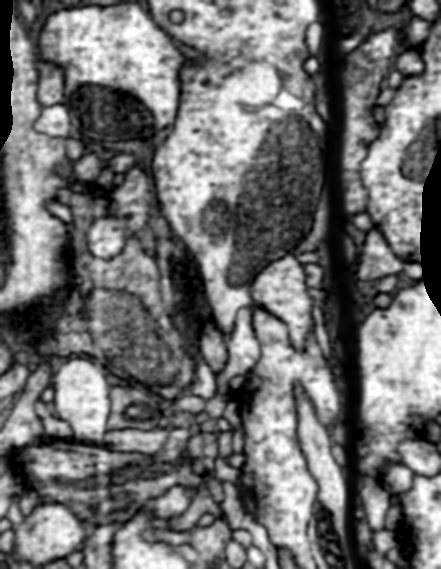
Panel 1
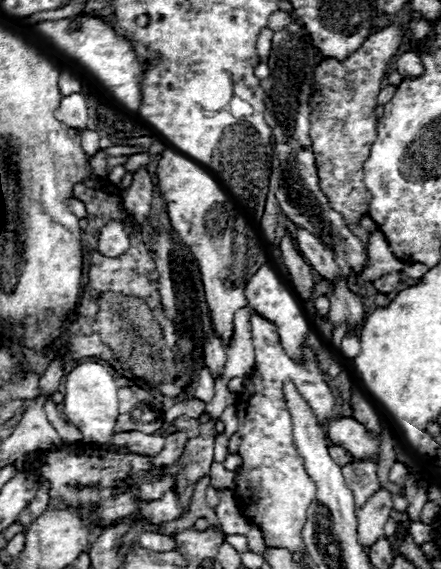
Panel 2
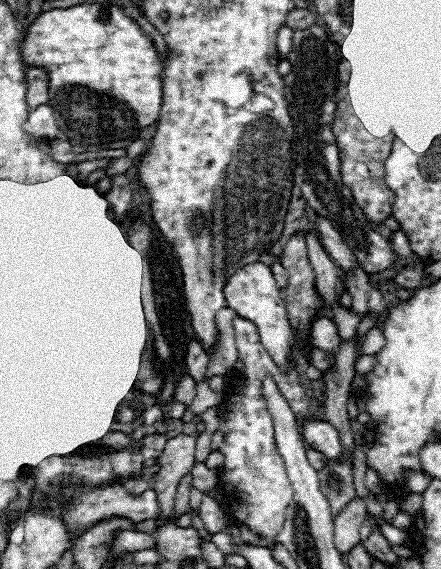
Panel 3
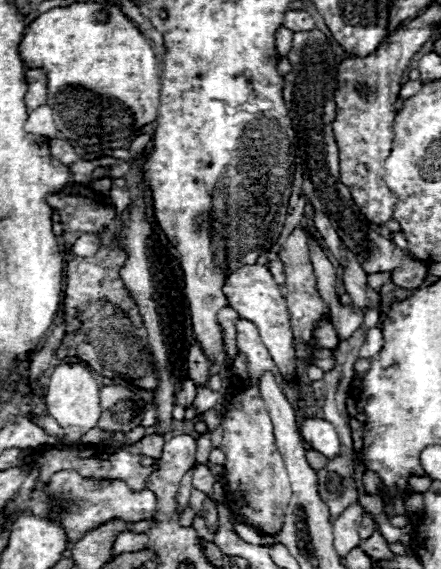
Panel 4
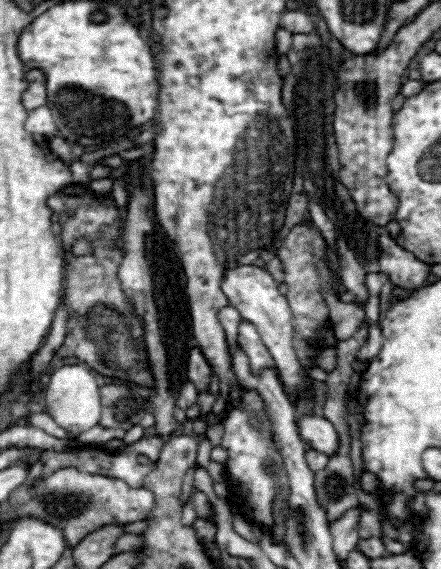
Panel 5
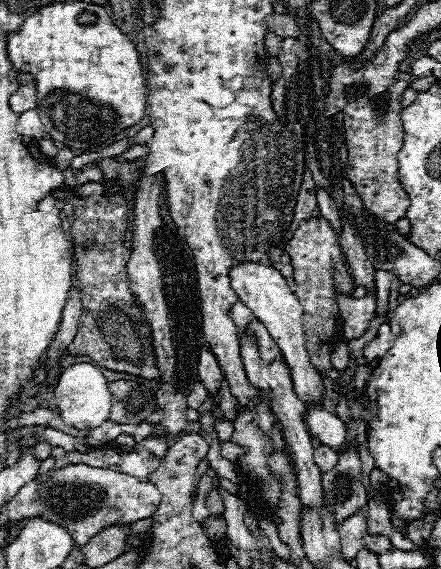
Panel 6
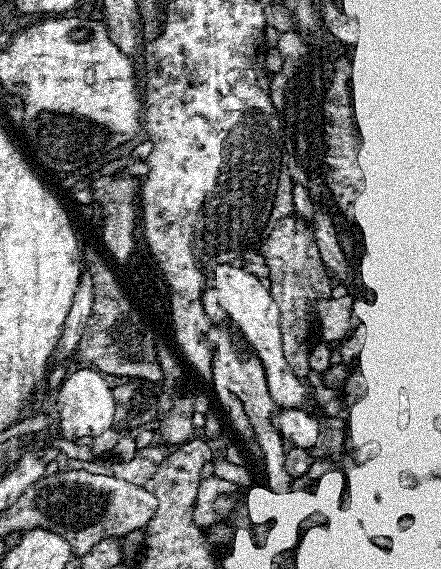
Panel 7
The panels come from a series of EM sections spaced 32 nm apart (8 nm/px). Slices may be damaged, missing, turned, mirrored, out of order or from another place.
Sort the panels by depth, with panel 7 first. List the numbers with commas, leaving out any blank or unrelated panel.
7, 6, 5, 4, 3, 2, 1

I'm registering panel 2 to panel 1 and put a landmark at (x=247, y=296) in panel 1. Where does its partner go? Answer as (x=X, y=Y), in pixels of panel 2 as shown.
(x=243, y=298)

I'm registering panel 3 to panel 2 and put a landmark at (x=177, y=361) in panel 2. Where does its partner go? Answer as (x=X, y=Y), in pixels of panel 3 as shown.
(x=157, y=362)

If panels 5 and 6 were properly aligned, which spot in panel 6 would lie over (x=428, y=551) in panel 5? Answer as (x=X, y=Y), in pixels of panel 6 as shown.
(x=438, y=548)

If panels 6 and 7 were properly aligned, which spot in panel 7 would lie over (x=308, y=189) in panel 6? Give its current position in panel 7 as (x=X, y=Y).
(x=285, y=189)

